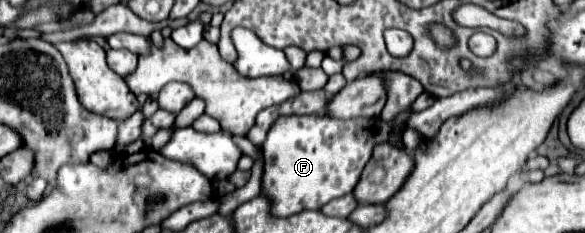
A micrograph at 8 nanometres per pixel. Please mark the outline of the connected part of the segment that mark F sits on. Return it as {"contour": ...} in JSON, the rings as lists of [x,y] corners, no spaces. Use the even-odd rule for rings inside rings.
{"contour":[[[322,115],[280,117],[270,129],[264,143],[266,163],[264,163],[264,177],[262,177],[262,193],[274,201],[272,213],[280,217],[290,217],[306,209],[322,209],[328,201],[342,197],[346,193],[352,193],[378,141],[400,143],[400,137],[392,133],[392,125],[382,121],[380,117],[358,119],[358,121],[326,121],[326,117]]]}

